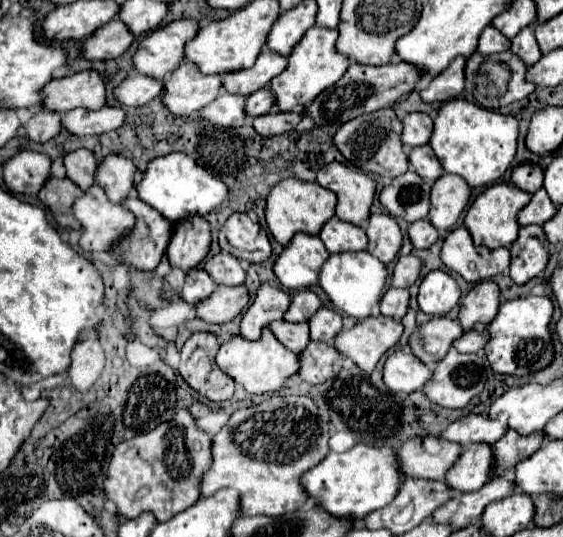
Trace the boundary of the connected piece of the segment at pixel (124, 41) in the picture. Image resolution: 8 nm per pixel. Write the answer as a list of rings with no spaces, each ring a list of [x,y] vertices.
[[[112,19],[106,27],[100,27],[92,37],[88,37],[82,45],[82,53],[86,59],[116,59],[128,51],[128,47],[134,43],[134,33],[128,29],[128,25],[120,19]]]

